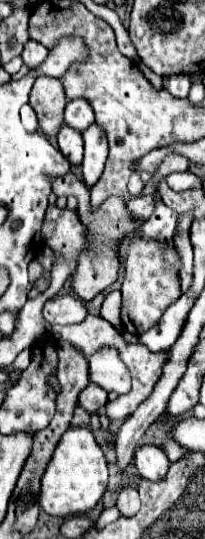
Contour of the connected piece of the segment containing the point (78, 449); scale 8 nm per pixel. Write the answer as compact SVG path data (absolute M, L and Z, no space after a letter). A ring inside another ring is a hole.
M67 429L59 439L55 453L41 477L39 503L45 513L57 517L83 515L91 511L107 489L107 463L101 447L89 429Z

